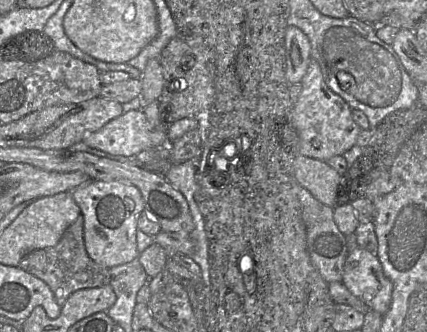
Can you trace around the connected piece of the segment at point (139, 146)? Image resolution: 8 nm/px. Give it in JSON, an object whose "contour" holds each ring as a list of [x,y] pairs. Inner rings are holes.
{"contour":[[[142,109],[123,112],[99,130],[90,132],[82,142],[111,155],[135,157],[138,153],[158,147],[167,149],[168,134],[149,130]]]}

